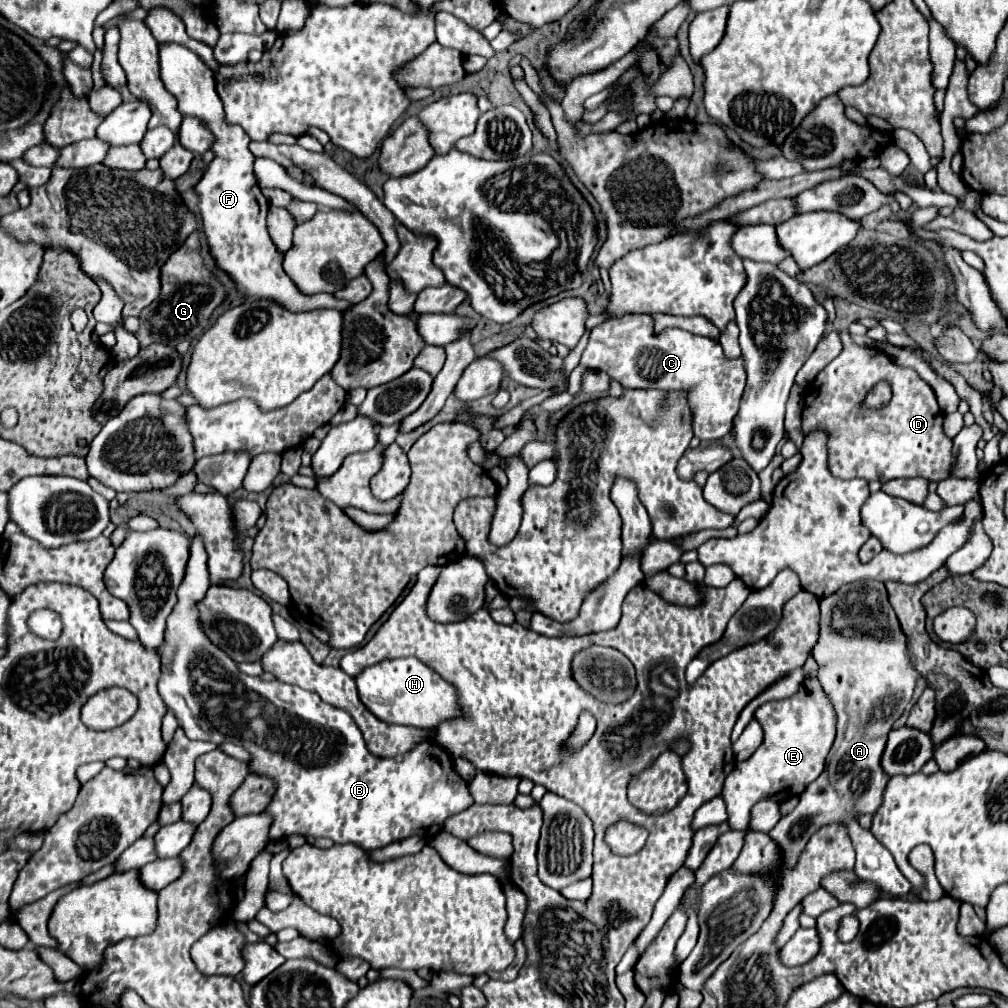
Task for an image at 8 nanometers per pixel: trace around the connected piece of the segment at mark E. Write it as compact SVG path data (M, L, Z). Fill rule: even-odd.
M817 678L804 681L796 696L758 708L756 720L764 730L764 742L746 762L738 762L724 782L722 798L732 830L748 830L750 810L758 800L770 798L774 802L786 802L802 794L804 788L822 774L836 736L836 714Z

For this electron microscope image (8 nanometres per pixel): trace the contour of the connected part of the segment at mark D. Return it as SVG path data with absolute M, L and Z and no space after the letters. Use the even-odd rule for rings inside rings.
M848 330L840 331L839 336L844 348L808 386L806 404L802 412L804 434L816 428L826 430L830 434L830 440L828 440L830 472L836 478L864 478L868 482L870 480L888 482L894 478L914 478L914 476L920 476L932 482L946 480L956 464L956 456L952 452L952 440L942 430L942 412L938 408L932 388L912 368L898 366L882 350L854 344ZM880 380L888 380L892 384L892 400L888 408L862 410L860 402L864 400L866 392Z

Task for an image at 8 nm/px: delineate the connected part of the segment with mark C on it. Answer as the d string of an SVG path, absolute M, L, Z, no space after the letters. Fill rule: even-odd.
M644 314L624 316L622 320L608 320L596 326L590 332L580 364L610 374L628 390L684 390L692 410L692 430L701 441L717 440L731 432L746 386L742 358L728 360L716 340L680 328L666 328L654 334L654 320Z

